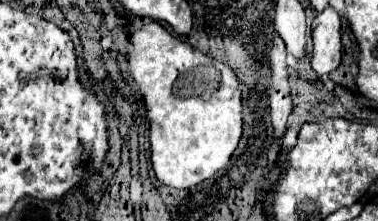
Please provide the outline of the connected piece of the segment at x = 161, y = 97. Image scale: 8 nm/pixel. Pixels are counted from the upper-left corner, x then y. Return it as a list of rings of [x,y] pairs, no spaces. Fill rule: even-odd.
[[[151,21],[131,37],[129,75],[137,83],[149,121],[151,165],[163,185],[189,189],[223,169],[241,139],[241,89],[235,73]]]

